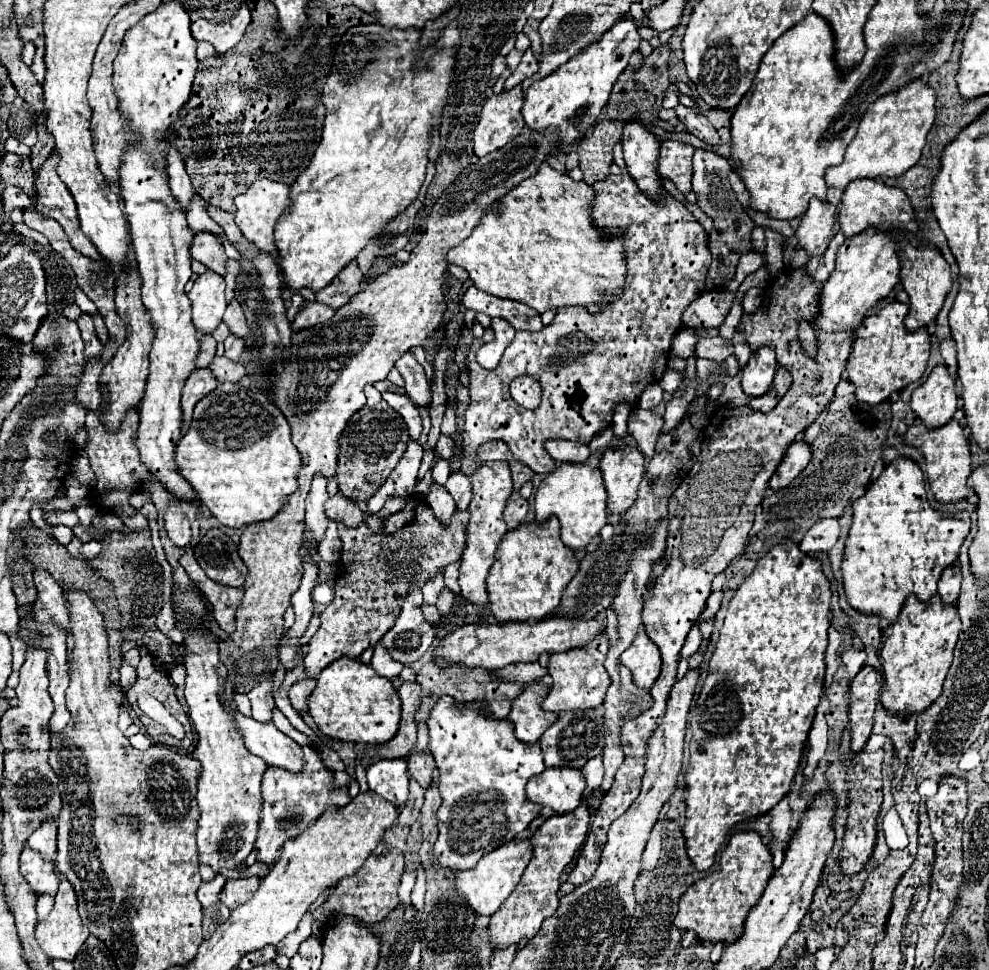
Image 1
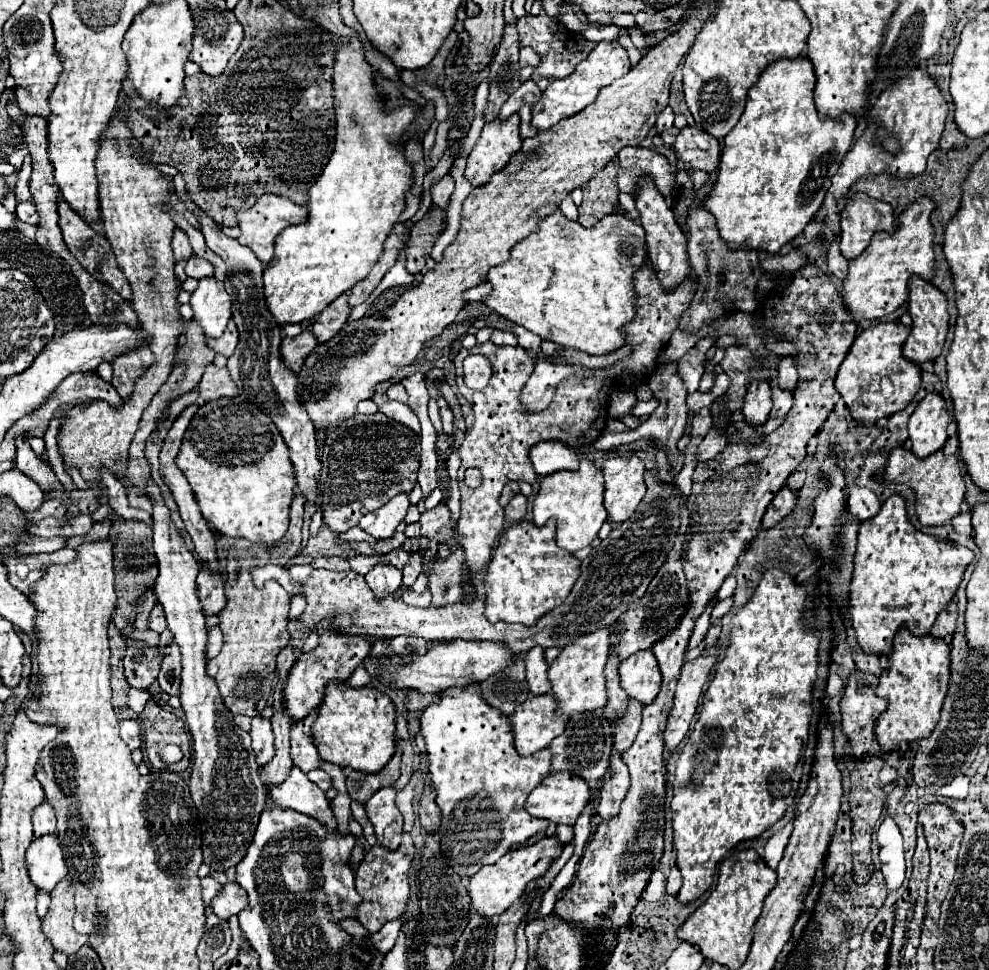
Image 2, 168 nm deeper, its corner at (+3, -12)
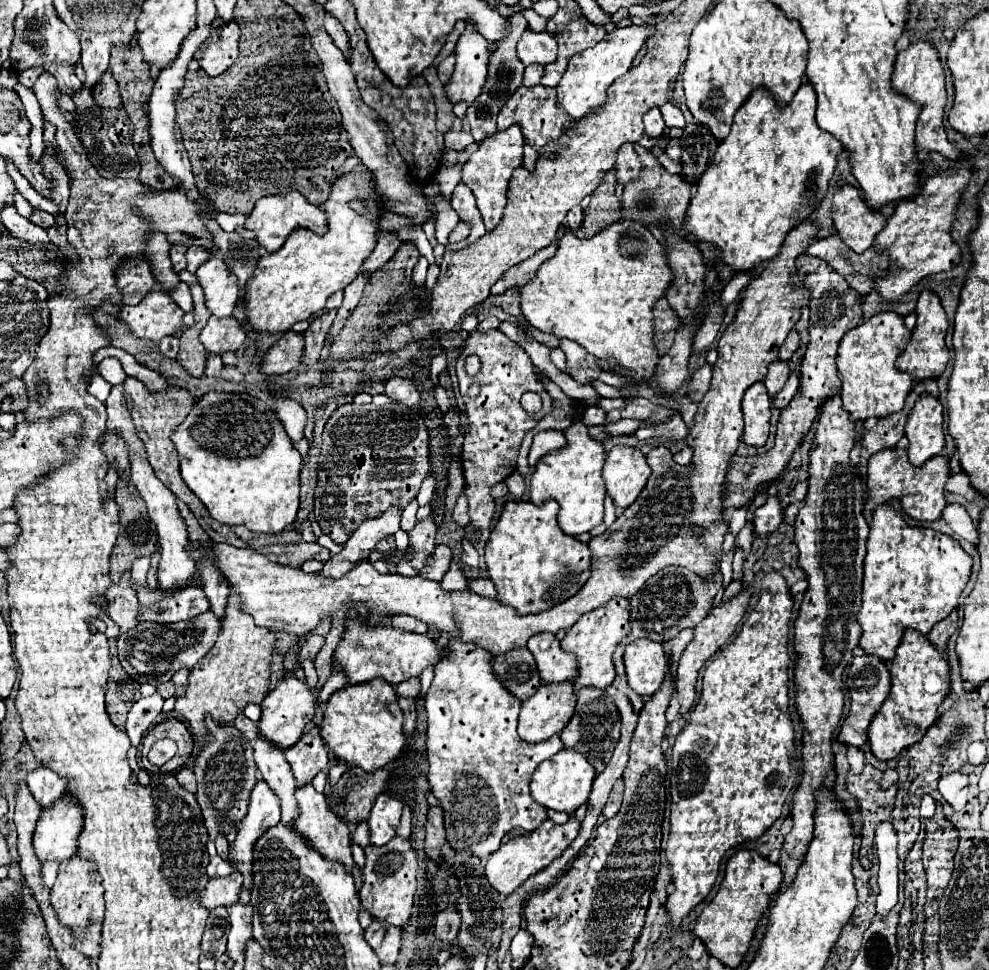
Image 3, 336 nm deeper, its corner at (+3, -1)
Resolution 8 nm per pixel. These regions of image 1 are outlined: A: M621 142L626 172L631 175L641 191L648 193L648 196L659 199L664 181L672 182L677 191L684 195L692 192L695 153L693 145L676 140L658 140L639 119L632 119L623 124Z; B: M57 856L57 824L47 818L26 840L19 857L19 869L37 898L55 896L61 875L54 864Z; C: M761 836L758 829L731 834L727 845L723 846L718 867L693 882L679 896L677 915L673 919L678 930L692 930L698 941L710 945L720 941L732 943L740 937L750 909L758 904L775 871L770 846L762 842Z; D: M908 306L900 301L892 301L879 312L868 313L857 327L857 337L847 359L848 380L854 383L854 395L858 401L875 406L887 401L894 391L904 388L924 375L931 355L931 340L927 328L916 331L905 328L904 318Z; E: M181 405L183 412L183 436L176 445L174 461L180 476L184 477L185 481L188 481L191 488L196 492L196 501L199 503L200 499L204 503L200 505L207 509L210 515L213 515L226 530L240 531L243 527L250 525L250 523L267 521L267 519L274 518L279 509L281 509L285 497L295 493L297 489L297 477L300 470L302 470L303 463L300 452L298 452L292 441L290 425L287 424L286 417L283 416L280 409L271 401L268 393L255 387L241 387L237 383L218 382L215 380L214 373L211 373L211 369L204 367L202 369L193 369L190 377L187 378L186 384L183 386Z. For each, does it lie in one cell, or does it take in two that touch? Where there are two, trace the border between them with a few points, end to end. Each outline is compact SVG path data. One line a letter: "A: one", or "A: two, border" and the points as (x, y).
A: two, border (659, 140), (656, 171), (663, 181)
B: two, border (25, 846), (29, 846), (45, 860), (53, 863)
C: one
D: one
E: two, border (219, 382), (193, 407), (191, 419), (184, 434)

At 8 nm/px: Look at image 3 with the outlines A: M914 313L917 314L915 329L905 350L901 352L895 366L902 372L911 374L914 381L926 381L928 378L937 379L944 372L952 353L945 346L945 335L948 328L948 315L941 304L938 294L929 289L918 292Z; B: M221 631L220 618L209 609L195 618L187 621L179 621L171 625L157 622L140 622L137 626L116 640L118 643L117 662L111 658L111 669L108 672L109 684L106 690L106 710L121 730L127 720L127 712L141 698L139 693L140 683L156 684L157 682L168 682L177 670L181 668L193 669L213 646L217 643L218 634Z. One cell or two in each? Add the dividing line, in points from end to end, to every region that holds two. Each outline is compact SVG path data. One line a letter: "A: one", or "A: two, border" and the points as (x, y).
A: one
B: two, border (119, 658), (120, 665), (134, 679), (140, 682)

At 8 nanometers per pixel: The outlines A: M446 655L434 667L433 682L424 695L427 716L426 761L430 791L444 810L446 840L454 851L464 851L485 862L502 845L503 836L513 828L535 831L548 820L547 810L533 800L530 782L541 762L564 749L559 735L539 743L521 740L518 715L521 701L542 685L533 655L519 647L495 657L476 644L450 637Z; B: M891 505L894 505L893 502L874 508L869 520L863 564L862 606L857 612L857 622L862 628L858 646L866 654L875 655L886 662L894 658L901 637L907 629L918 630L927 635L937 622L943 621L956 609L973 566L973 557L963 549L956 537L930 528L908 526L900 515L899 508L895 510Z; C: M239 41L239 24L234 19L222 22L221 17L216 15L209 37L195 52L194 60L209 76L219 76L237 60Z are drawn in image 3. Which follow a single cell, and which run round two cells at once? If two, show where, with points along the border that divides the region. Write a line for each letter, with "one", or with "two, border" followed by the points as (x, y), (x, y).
A: two, border (493, 657), (491, 659), (491, 669), (494, 675), (520, 701)
B: one
C: one

